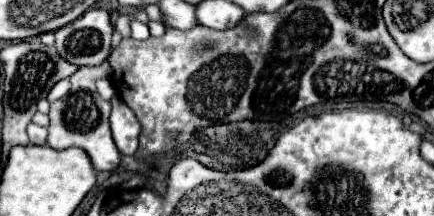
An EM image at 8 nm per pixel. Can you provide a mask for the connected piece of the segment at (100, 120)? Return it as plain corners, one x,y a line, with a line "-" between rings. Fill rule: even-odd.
110,65
104,67
80,67
72,77
72,89
66,97
50,105
50,125
48,125
48,145
52,149
70,149
80,147
92,159
96,171
114,171
120,163
120,153
110,135
110,103
104,101
96,91
96,79
100,73
106,73

